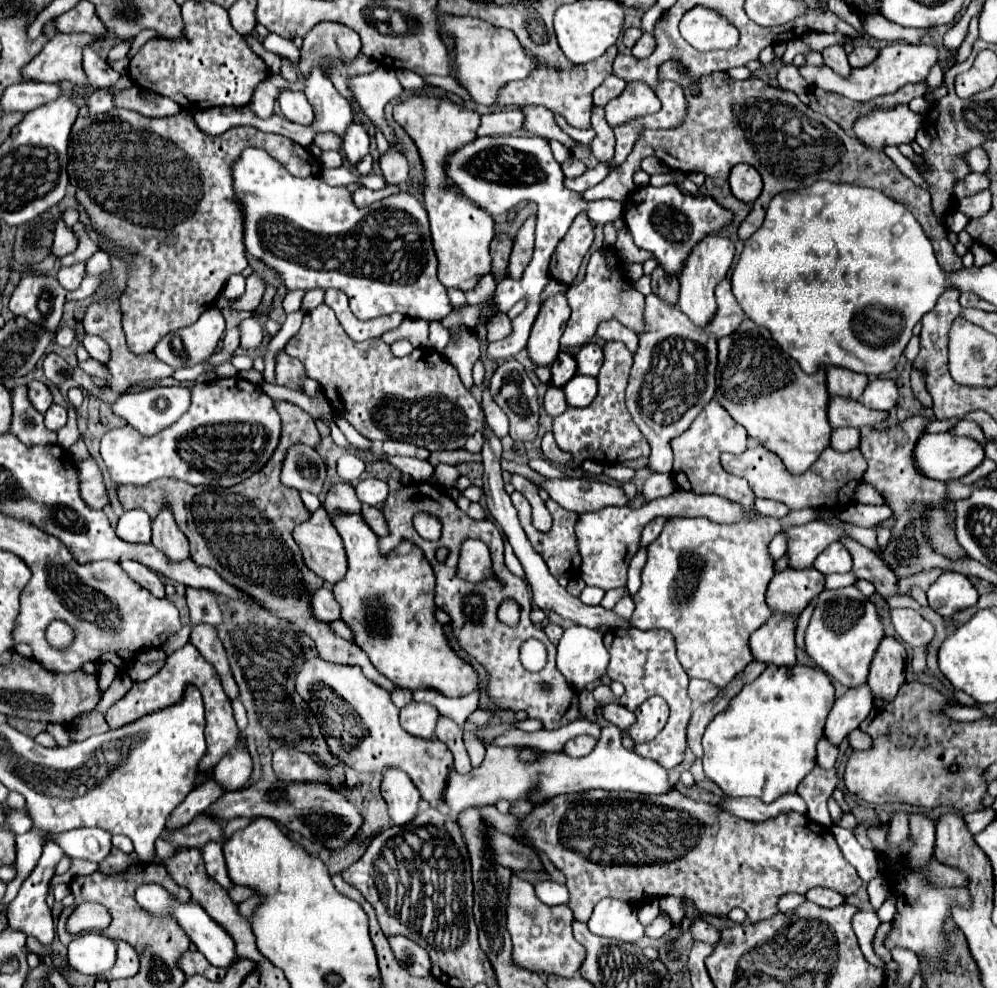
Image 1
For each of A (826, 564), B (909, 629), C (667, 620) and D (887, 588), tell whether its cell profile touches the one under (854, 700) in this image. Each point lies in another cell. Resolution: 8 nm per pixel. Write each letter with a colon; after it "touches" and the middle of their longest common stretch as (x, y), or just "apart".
A: apart
B: apart
C: apart
D: apart

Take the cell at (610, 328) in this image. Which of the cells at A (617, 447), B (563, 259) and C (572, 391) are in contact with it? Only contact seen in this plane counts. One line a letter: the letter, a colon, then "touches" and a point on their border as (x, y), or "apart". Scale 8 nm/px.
A: touches (623, 344)
B: apart
C: apart

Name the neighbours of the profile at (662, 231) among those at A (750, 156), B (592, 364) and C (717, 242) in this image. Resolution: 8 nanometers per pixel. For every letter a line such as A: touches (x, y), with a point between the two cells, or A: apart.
A: touches (628, 194)
B: apart
C: touches (693, 248)

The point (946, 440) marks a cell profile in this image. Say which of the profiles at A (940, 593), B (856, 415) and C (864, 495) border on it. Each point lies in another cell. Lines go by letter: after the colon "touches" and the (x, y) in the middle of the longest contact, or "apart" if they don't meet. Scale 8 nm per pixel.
A: apart
B: apart
C: apart

